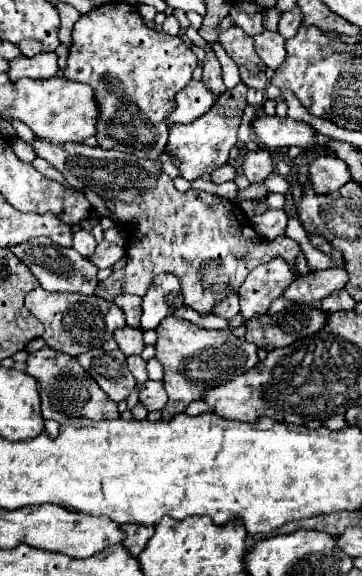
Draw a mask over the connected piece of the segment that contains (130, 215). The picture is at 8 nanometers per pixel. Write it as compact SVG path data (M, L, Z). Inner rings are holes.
M166 173L158 177L154 191L140 193L132 203L104 199L104 205L110 219L128 229L126 269L114 271L94 289L98 297L108 301L122 293L142 297L158 273L174 273L182 281L184 303L198 313L208 313L208 307L212 307L216 299L238 293L254 267L274 257L284 257L294 265L294 257L300 251L300 245L284 235L274 241L260 239L260 235L252 231L246 213L242 209L236 211L236 205L228 199L224 201L222 197L196 189L180 193Z

